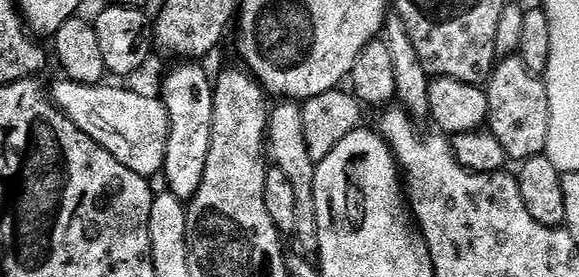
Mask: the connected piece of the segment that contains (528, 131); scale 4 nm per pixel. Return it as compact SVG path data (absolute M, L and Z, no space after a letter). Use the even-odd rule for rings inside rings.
M516 54L500 59L485 85L488 98L488 125L505 147L508 159L522 162L542 155L548 142L549 104L546 83L531 72Z

